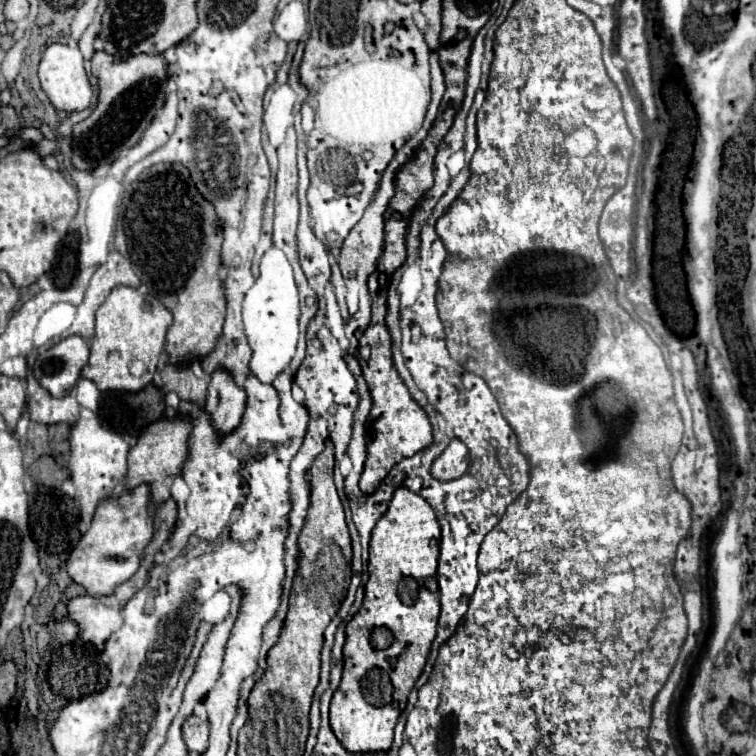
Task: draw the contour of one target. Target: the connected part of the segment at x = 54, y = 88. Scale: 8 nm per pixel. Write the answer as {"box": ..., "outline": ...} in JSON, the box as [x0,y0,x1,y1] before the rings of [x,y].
{"box":[39,44,93,112],"outline":[[[49,44],[43,52],[43,58],[39,62],[39,80],[41,88],[47,94],[49,102],[59,110],[59,112],[75,112],[75,110],[85,110],[91,104],[93,98],[93,88],[91,80],[83,68],[83,56],[79,48],[67,46],[67,44]]]}

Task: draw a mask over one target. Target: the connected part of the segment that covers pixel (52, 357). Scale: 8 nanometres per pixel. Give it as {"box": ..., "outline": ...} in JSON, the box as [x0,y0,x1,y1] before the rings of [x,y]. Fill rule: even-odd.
{"box":[33,336,87,396],"outline":[[[67,336],[59,344],[37,354],[33,376],[51,396],[67,396],[75,388],[87,358],[87,342],[81,336]]]}

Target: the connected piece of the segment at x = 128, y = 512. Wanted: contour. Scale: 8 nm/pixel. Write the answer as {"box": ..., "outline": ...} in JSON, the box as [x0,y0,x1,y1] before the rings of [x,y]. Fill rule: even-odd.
{"box":[67,484,153,596],"outline":[[[141,484],[135,490],[121,492],[119,496],[113,496],[111,500],[105,500],[97,506],[91,528],[83,534],[83,538],[67,560],[67,574],[73,582],[81,584],[89,596],[111,596],[119,584],[127,582],[137,572],[139,554],[151,542],[153,536],[149,504],[149,486]]]}

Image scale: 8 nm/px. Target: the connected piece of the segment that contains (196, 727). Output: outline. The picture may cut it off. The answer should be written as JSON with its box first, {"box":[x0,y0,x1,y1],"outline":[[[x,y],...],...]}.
{"box":[181,714,209,754],"outline":[[[191,714],[191,716],[185,718],[181,730],[183,730],[183,740],[185,740],[185,744],[187,744],[187,748],[191,752],[203,754],[207,750],[207,742],[209,742],[209,726],[207,726],[207,722],[203,722],[195,714]]]}

